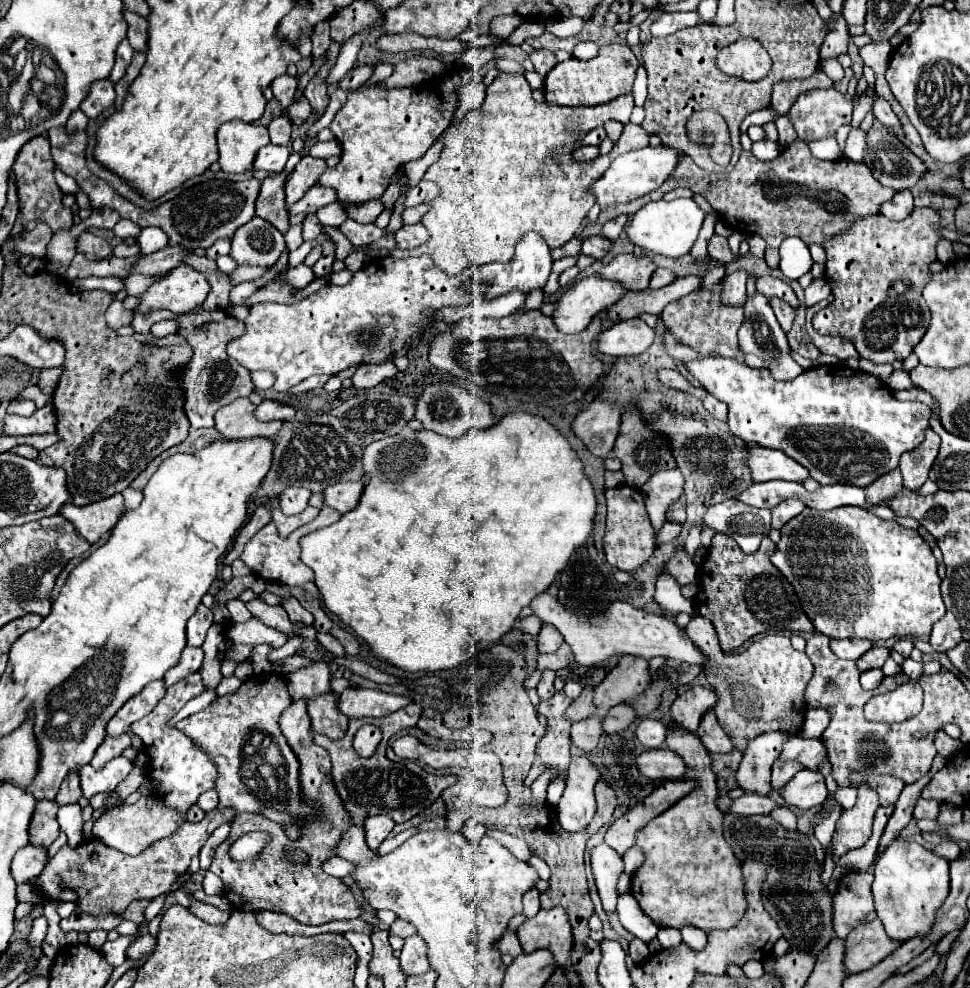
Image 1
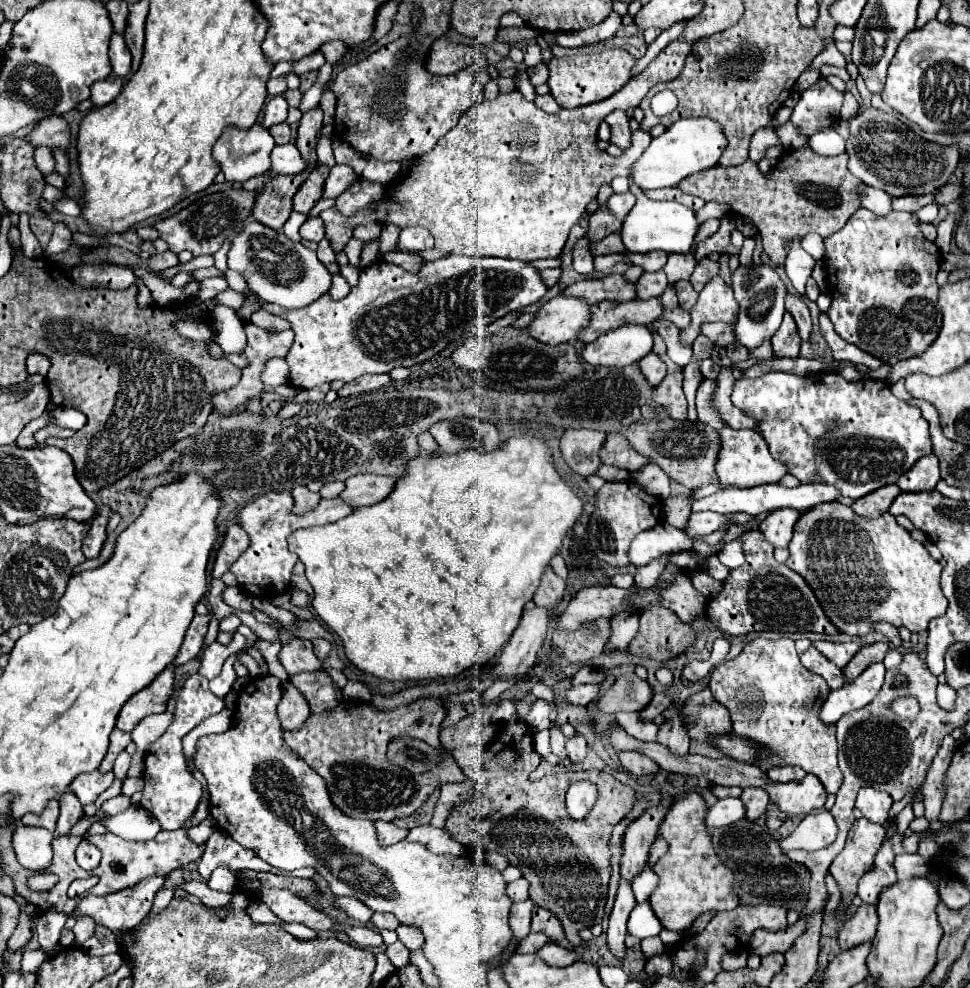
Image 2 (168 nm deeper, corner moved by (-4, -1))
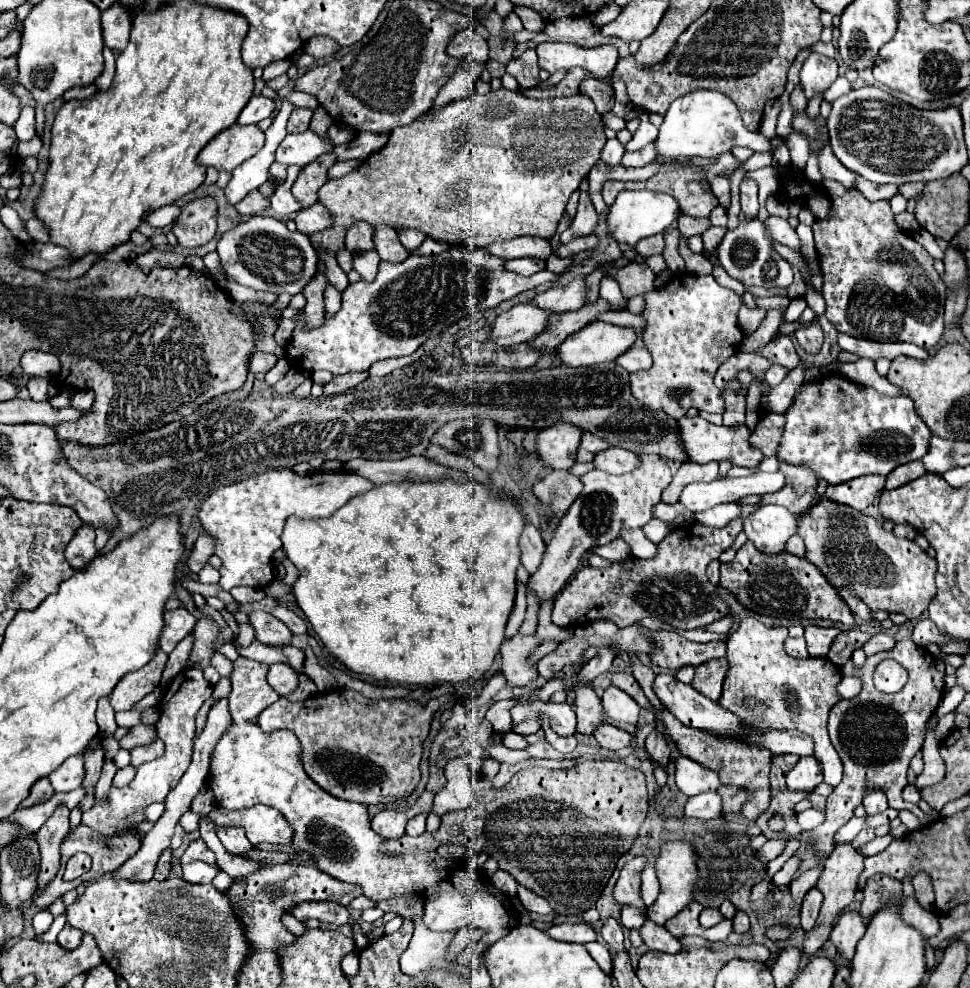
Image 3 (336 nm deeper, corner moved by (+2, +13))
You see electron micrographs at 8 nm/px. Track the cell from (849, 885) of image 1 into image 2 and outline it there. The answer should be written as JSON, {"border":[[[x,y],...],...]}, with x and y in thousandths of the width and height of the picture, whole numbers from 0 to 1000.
{"border":[[[889,915],[882,925],[872,931],[866,939],[866,960],[868,962],[876,962],[880,957],[887,957],[891,953],[897,953],[903,945],[903,935],[905,935],[905,925],[903,925],[903,917],[897,915]]]}

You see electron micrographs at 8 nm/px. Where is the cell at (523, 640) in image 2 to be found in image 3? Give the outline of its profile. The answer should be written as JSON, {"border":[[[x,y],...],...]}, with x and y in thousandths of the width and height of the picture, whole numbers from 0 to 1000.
{"border":[[[660,460],[660,462],[662,462],[662,474],[656,474],[649,480],[631,482],[619,476],[610,476],[598,484],[602,488],[602,496],[592,506],[584,522],[577,526],[573,540],[563,555],[563,563],[557,571],[557,577],[542,591],[542,597],[548,603],[553,603],[557,611],[569,607],[579,597],[579,593],[596,575],[600,561],[604,561],[608,555],[629,551],[641,540],[641,536],[660,534],[672,524],[672,514],[680,508],[680,500],[691,490],[693,480],[689,470],[680,462],[674,460]]]}

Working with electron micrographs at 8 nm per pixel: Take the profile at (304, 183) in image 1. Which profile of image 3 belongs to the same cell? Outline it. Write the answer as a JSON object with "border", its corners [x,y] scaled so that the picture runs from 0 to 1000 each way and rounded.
{"border":[[[338,154],[338,156],[328,158],[328,162],[320,164],[318,168],[313,168],[309,172],[309,178],[301,188],[301,196],[313,211],[318,211],[326,204],[326,194],[334,184],[338,184],[336,174],[342,166],[344,166],[344,156]]]}

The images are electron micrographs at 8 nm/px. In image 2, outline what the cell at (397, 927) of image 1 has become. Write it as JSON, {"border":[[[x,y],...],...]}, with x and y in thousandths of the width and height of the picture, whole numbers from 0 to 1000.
{"border":[[[386,923],[381,929],[381,935],[386,939],[400,939],[400,941],[408,941],[412,937],[406,925],[394,925],[394,923]]]}

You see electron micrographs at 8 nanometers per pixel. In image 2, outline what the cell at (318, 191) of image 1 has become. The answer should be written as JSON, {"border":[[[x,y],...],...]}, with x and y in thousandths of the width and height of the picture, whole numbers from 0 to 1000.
{"border":[[[346,166],[342,172],[340,172],[340,178],[336,182],[336,188],[334,188],[334,200],[348,200],[363,184],[367,182],[367,176],[361,168],[351,168]]]}

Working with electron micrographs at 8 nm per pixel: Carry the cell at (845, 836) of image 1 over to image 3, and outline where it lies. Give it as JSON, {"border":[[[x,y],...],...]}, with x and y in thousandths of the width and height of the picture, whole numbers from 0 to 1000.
{"border":[[[868,852],[868,854],[862,854],[862,858],[858,860],[852,877],[849,877],[849,883],[847,887],[843,889],[843,895],[841,899],[849,905],[849,915],[845,919],[845,927],[841,931],[841,937],[831,945],[831,951],[829,951],[829,957],[827,962],[831,966],[839,966],[839,964],[845,964],[849,953],[854,951],[856,947],[856,941],[858,941],[858,935],[860,931],[866,927],[866,923],[870,923],[874,919],[874,915],[880,911],[880,903],[885,899],[885,889],[891,881],[891,864],[878,856],[876,852]]]}

